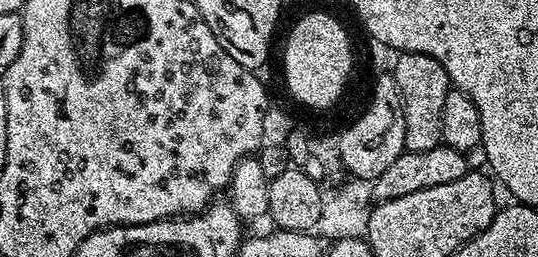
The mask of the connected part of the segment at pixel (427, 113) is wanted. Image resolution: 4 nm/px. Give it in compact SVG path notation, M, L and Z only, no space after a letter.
M399 53L393 61L393 72L405 107L405 150L433 151L433 147L443 144L441 111L445 111L445 95L453 88L449 75L437 59L424 53Z

